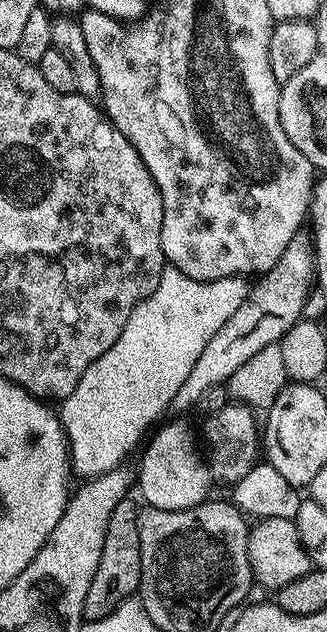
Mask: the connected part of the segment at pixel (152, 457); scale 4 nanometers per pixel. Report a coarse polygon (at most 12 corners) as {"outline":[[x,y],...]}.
{"outline":[[183,418],[150,435],[137,474],[162,510],[208,501],[211,473]]}

